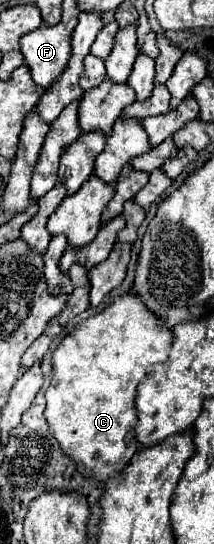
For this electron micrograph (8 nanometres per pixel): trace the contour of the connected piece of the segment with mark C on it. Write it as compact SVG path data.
M129 291L125 295L117 295L101 313L77 323L75 329L59 343L59 347L53 353L55 373L49 389L45 391L47 423L51 425L51 431L59 441L63 453L77 463L77 469L81 473L97 477L101 485L107 481L107 477L119 475L137 451L137 385L151 371L153 365L163 363L167 359L171 341L173 335L169 327L163 323L163 319L149 311L145 303L139 299L139 295Z

